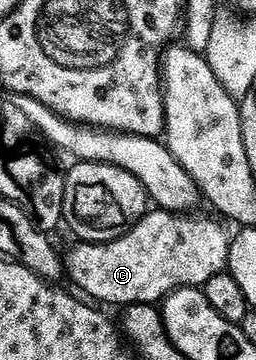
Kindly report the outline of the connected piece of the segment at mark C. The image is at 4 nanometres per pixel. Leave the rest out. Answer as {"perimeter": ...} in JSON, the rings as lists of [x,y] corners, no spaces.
{"perimeter":[[[151,209],[128,235],[111,243],[76,242],[76,247],[65,255],[66,274],[69,279],[71,275],[88,300],[96,299],[91,300],[96,304],[155,305],[178,288],[202,289],[209,277],[217,277],[228,270],[231,239],[222,222],[191,218],[195,217]]]}

